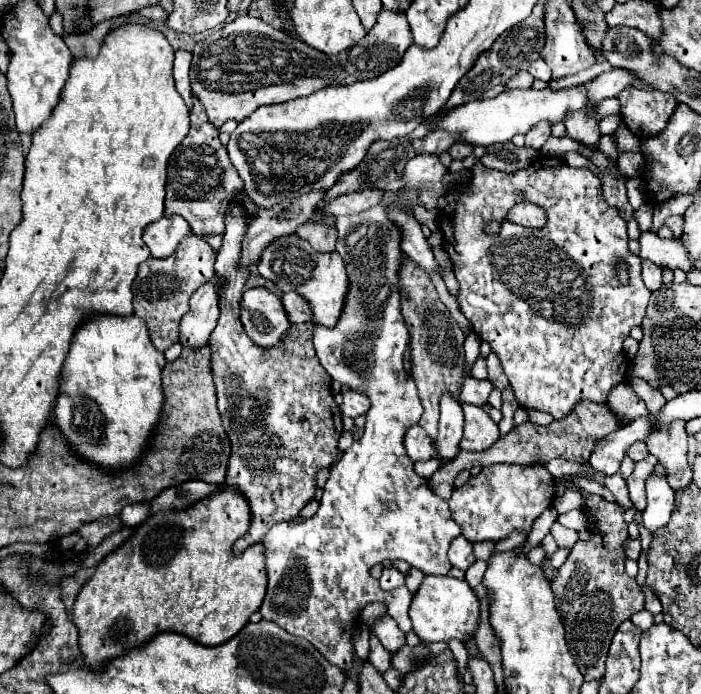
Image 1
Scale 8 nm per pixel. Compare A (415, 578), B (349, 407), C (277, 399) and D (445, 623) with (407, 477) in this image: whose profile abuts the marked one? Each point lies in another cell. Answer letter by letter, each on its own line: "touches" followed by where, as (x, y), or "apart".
A: touches (419, 569)
B: touches (363, 394)
C: touches (317, 355)
D: touches (409, 613)

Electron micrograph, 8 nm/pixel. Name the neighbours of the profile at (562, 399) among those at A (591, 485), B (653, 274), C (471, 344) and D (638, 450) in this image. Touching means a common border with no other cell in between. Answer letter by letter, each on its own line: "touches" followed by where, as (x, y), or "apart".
A: apart
B: touches (642, 278)
C: touches (478, 335)
D: apart

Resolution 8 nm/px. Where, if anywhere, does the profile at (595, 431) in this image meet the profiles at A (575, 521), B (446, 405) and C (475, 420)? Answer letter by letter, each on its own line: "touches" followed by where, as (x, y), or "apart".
A: apart
B: touches (453, 459)
C: touches (482, 450)

